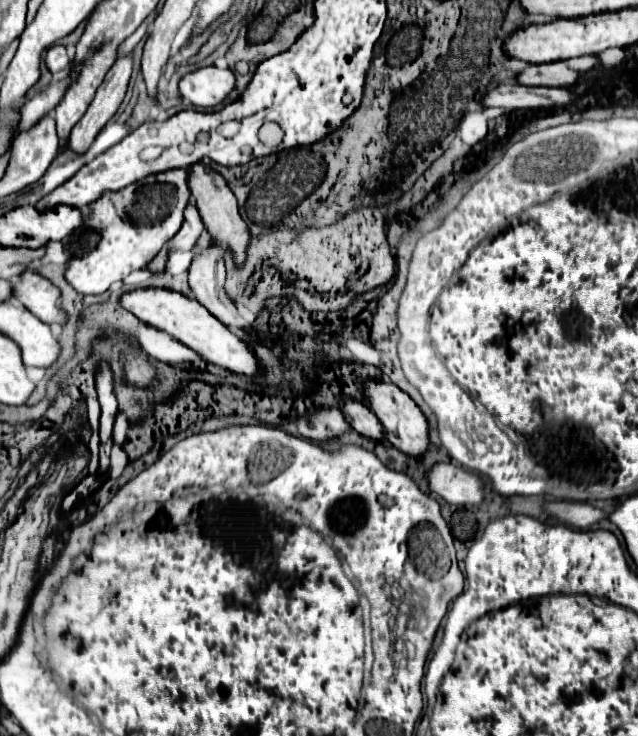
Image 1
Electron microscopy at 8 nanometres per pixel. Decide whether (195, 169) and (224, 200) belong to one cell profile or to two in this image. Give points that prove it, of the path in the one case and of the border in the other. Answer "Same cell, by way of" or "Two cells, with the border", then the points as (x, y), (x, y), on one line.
Same cell, by way of (206, 186)

